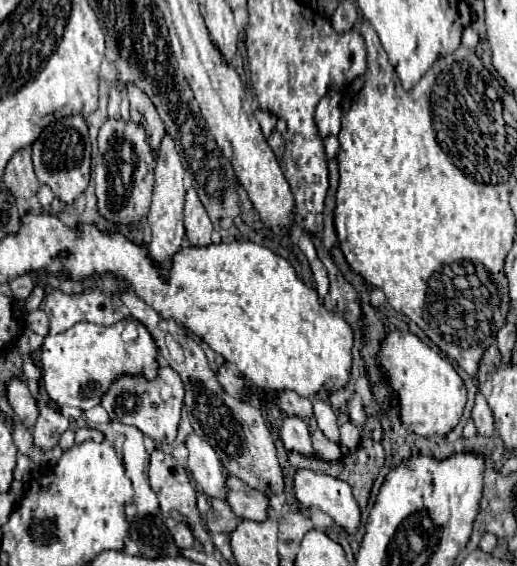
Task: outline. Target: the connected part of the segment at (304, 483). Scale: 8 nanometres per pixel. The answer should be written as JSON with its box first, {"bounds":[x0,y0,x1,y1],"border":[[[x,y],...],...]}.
{"bounds":[293,468,359,532],"border":[[[303,468],[295,472],[293,484],[295,484],[295,496],[305,508],[317,506],[347,532],[357,530],[359,506],[347,482],[327,474],[315,474],[313,470]]]}

